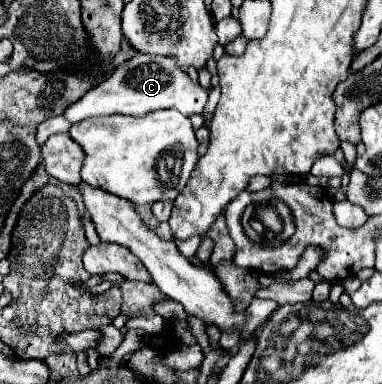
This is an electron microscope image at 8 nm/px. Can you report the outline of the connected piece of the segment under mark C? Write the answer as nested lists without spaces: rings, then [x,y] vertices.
[[[137,53],[133,59],[119,65],[111,77],[107,77],[97,87],[89,89],[79,101],[65,109],[65,119],[69,123],[79,123],[87,117],[97,115],[145,115],[157,109],[177,109],[183,115],[201,113],[207,103],[209,91],[201,87],[197,81],[191,81],[189,75],[177,65],[175,57],[161,57],[161,55],[141,55]]]

